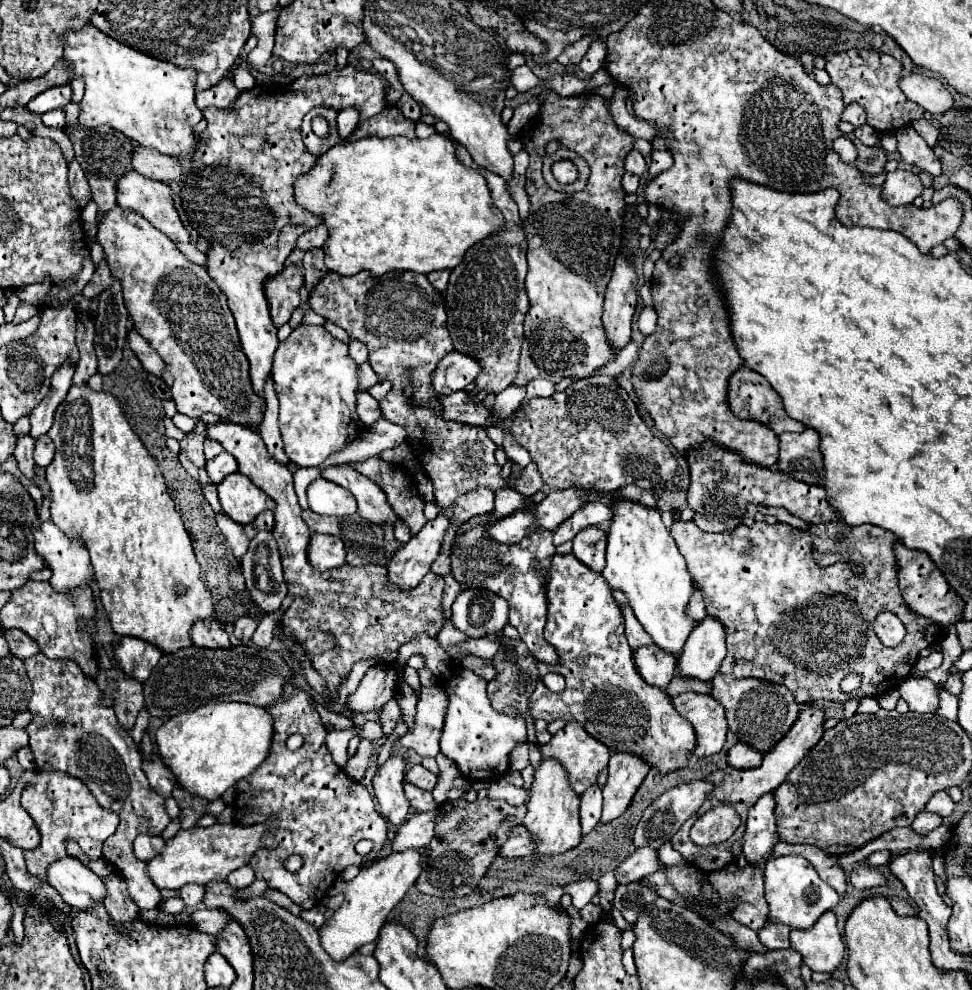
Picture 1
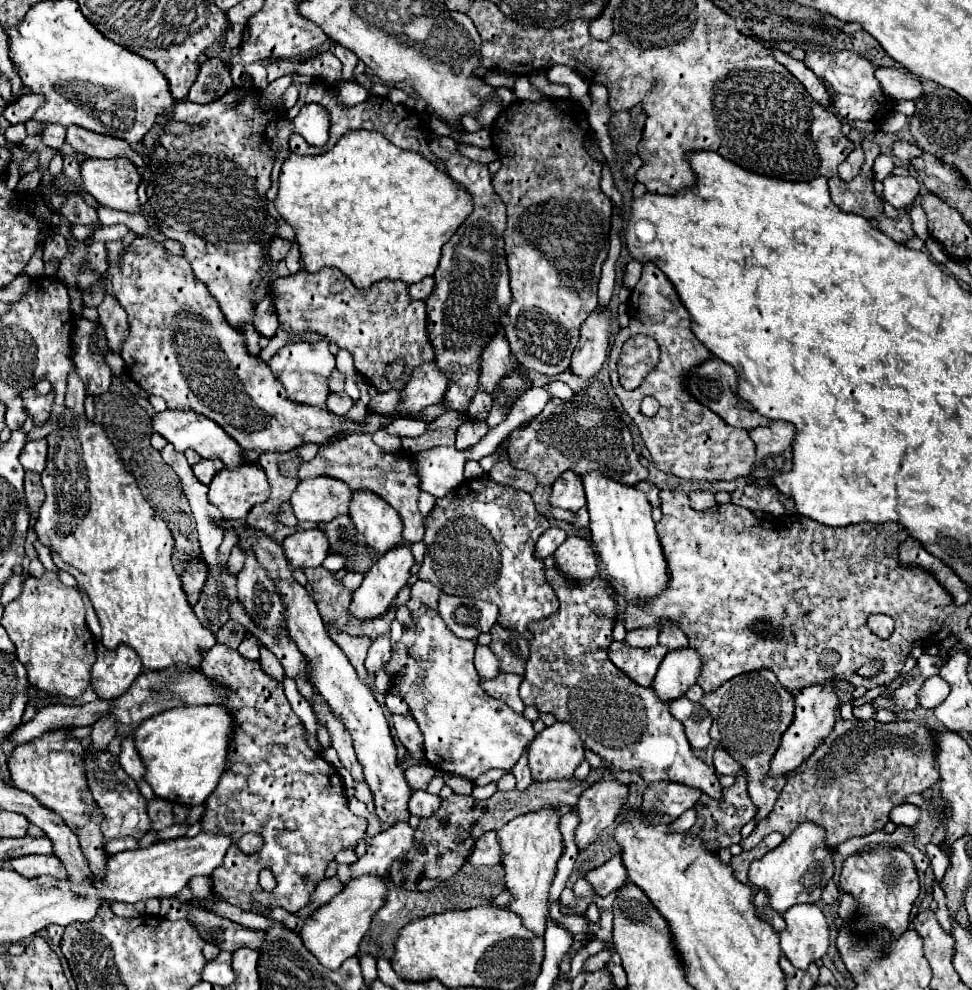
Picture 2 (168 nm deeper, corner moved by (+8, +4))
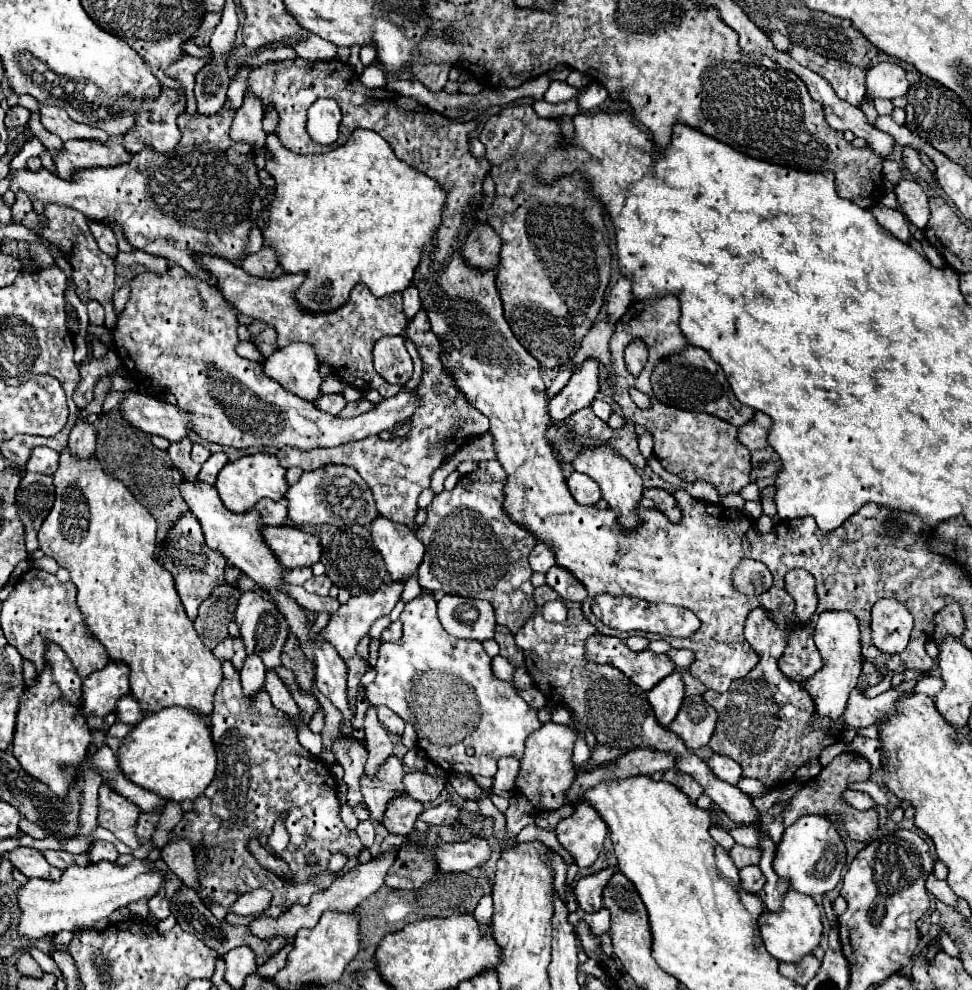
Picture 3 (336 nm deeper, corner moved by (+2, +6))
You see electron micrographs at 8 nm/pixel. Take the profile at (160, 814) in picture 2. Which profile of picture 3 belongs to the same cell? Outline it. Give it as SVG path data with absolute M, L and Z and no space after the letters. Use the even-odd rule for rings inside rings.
M140 813L138 823L136 823L136 835L138 835L140 843L148 843L150 841L156 823L158 823L158 815L156 813Z

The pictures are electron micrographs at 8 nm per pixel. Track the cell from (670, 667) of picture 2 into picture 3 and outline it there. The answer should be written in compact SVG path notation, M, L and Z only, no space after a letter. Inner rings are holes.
M680 671L674 675L668 675L662 683L658 683L652 691L648 691L648 701L654 709L654 717L662 727L668 727L674 715L678 713L678 707L684 699L684 683L680 677Z

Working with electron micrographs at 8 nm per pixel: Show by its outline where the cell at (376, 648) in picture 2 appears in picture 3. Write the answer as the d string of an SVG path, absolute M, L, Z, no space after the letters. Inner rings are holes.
M394 621L394 623L390 623L390 627L388 629L384 629L382 631L382 641L398 641L402 637L402 623L400 621Z

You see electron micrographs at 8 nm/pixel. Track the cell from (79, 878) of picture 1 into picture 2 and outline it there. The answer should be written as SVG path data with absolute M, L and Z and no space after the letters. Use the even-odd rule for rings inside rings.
M28 855L18 857L16 861L10 861L14 871L22 877L40 877L40 875L52 875L58 881L66 879L66 869L54 855Z

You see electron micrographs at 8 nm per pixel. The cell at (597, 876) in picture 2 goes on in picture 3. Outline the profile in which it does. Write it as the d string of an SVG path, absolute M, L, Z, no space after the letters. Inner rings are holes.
M608 867L600 873L578 879L578 883L574 885L574 893L576 893L576 901L584 913L594 913L594 911L602 909L602 889L606 887L606 883L608 883L610 875L614 875L614 871L616 871L614 867Z

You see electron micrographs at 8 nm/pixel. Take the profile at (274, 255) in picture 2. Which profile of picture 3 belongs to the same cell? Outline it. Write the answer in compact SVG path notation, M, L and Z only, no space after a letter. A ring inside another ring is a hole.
M262 247L262 251L248 255L242 263L242 269L252 277L268 277L276 267L278 267L276 255L274 249L270 247Z

